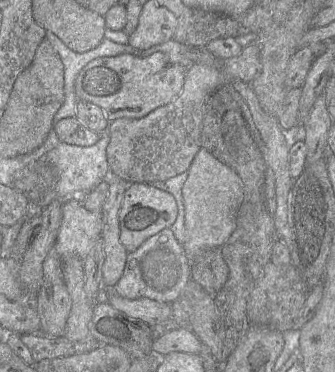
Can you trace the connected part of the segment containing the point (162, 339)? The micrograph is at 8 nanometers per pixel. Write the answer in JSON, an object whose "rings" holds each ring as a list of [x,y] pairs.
{"rings":[[[182,327],[169,331],[155,338],[153,352],[166,356],[172,352],[199,354],[203,343],[190,327]]]}

